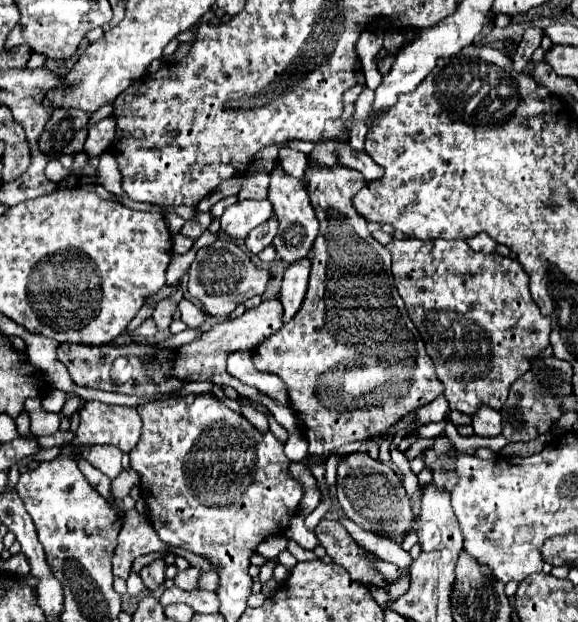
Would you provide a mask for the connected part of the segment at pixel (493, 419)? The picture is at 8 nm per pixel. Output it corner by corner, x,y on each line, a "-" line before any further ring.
482,406
482,410
478,410
478,414
474,414
472,418
472,426
476,436
498,436
502,433
501,414
496,410
490,410
488,406

